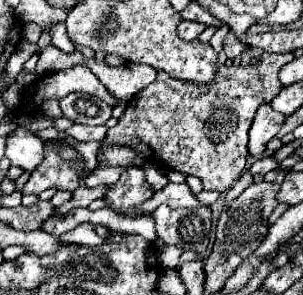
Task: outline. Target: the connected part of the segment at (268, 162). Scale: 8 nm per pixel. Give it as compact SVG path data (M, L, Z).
M267 155L267 157L261 157L257 163L251 165L251 173L253 175L257 175L257 173L265 175L265 173L269 173L273 169L279 169L279 165L281 165L281 161L277 161L275 155Z

